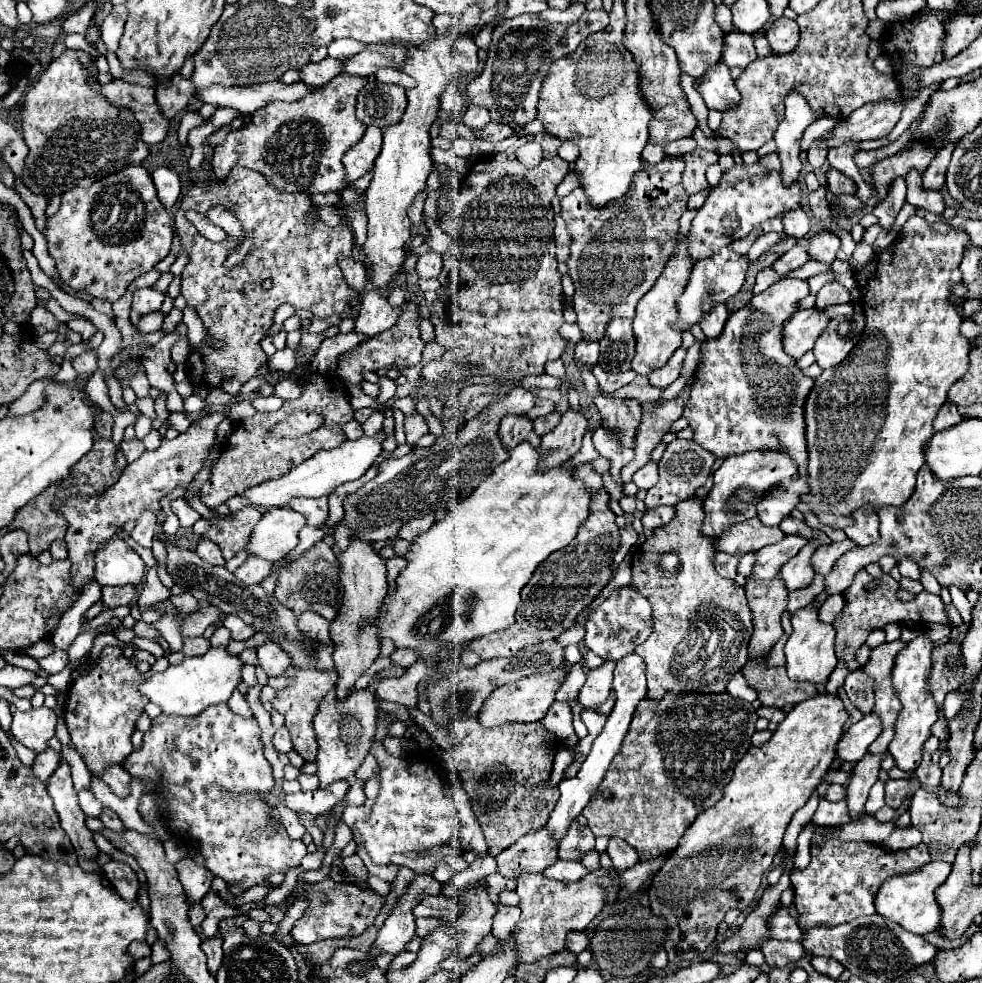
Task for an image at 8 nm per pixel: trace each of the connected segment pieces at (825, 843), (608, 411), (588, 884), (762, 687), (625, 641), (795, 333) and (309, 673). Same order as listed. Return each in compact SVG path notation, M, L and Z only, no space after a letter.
M816 827L812 841L818 841L820 847L812 847L810 865L790 875L794 885L794 905L800 913L802 931L808 931L816 923L842 925L862 915L874 915L876 909L872 905L872 897L886 879L894 875L914 873L930 861L924 843L906 851L890 853L872 843L844 843L838 839L824 839L822 833L824 827Z
M604 393L594 399L594 405L600 411L602 427L616 433L624 447L634 449L636 431L642 419L642 407L636 405L636 401L614 401L614 397Z
M606 869L600 873L592 873L582 881L576 883L562 883L562 881L548 881L542 877L542 873L524 873L516 881L516 893L514 891L502 891L500 903L502 905L518 905L520 897L520 921L512 929L512 933L506 939L500 939L496 945L496 951L510 947L518 963L534 963L542 957L556 955L566 947L566 937L572 931L584 931L586 925L604 909L604 889L598 885L598 877L608 875Z
M766 657L760 665L752 665L748 673L742 673L746 681L758 691L758 699L766 707L784 707L786 703L800 703L818 693L816 685L790 681L784 667L766 669Z
M624 585L610 593L610 597L598 605L588 617L586 617L586 645L590 651L600 655L602 659L618 661L624 655L632 653L636 645L640 645L654 629L652 621L652 609L650 603L634 589L634 585Z
M802 309L784 325L784 347L790 357L800 359L806 351L814 347L814 341L828 327L830 317L820 309Z
M288 669L286 673L288 677L294 675L296 681L292 687L282 689L276 693L276 697L270 701L272 707L276 711L280 711L286 717L286 729L292 735L292 743L294 749L304 757L304 761L314 761L316 759L316 751L318 751L318 741L316 741L316 733L312 727L312 719L320 707L320 701L326 697L326 693L336 685L336 671L334 669L326 669L326 671L318 671L318 669Z

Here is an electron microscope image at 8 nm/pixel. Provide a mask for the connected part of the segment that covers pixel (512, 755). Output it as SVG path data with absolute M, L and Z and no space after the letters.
M474 717L460 719L460 725L454 725L454 731L454 769L458 771L464 791L472 801L472 811L482 825L488 853L498 855L528 831L544 827L560 797L558 785L548 787L556 757L556 735L544 729L540 721L484 729Z

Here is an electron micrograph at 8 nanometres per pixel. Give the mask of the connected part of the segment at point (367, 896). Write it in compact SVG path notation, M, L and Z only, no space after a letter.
M326 875L318 883L306 883L304 879L298 879L296 889L286 899L298 901L300 897L308 899L310 903L304 915L298 921L294 921L294 927L290 931L296 943L314 943L314 941L334 939L334 937L358 937L374 923L378 911L384 905L384 897L374 893L372 889L360 889L354 881L338 883L332 881L330 875Z

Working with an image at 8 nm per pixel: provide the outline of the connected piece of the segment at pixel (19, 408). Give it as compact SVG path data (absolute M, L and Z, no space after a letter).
M42 379L42 381L34 381L28 391L10 405L8 409L8 417L18 417L18 415L28 415L34 409L42 407L46 403L46 387L53 383L54 380Z

